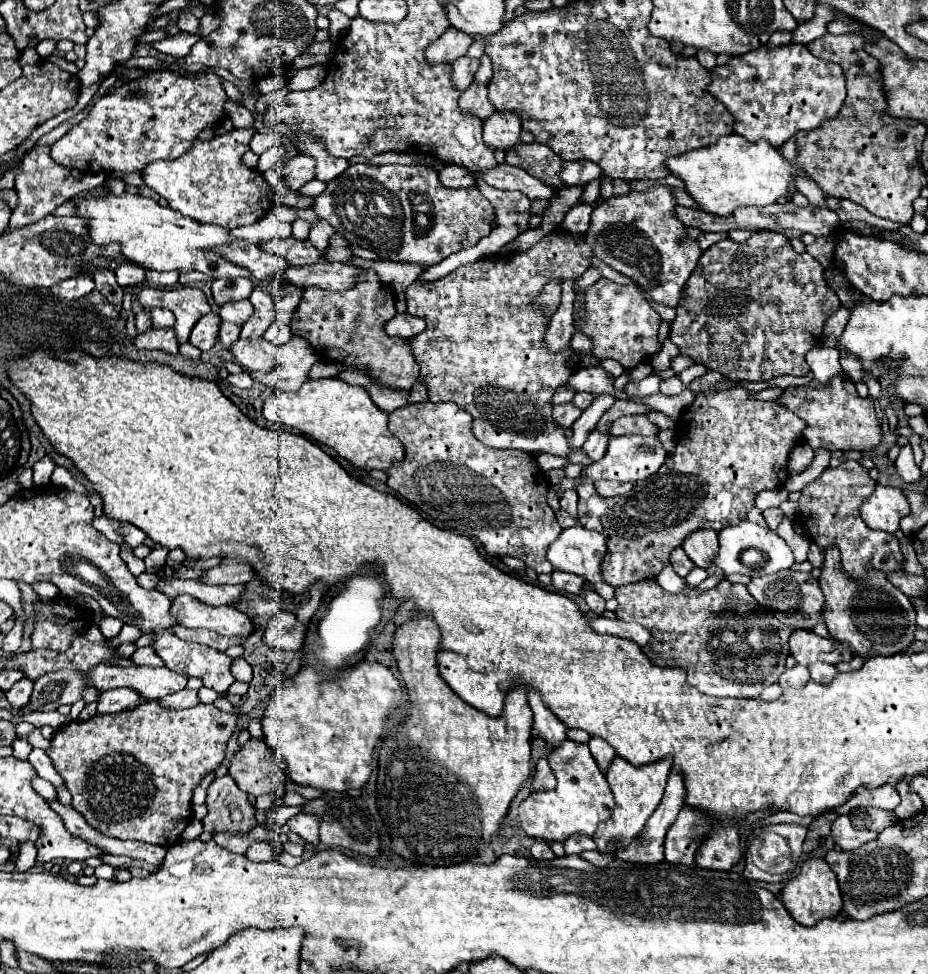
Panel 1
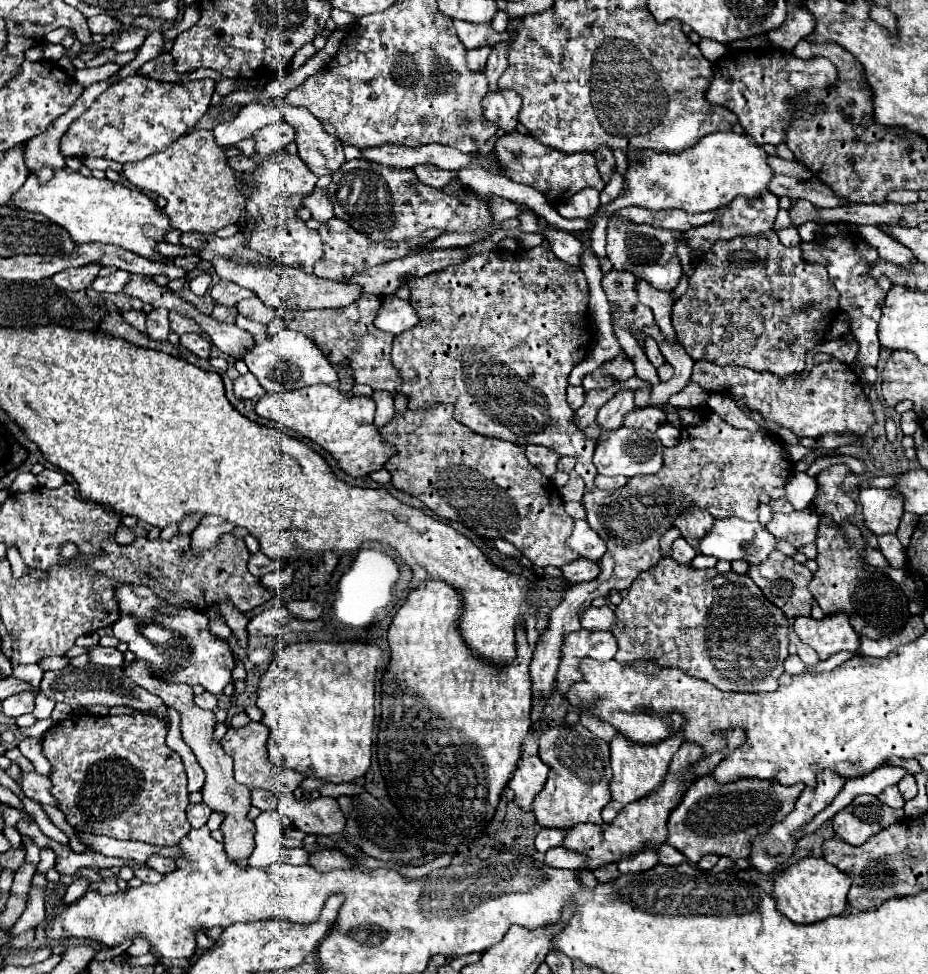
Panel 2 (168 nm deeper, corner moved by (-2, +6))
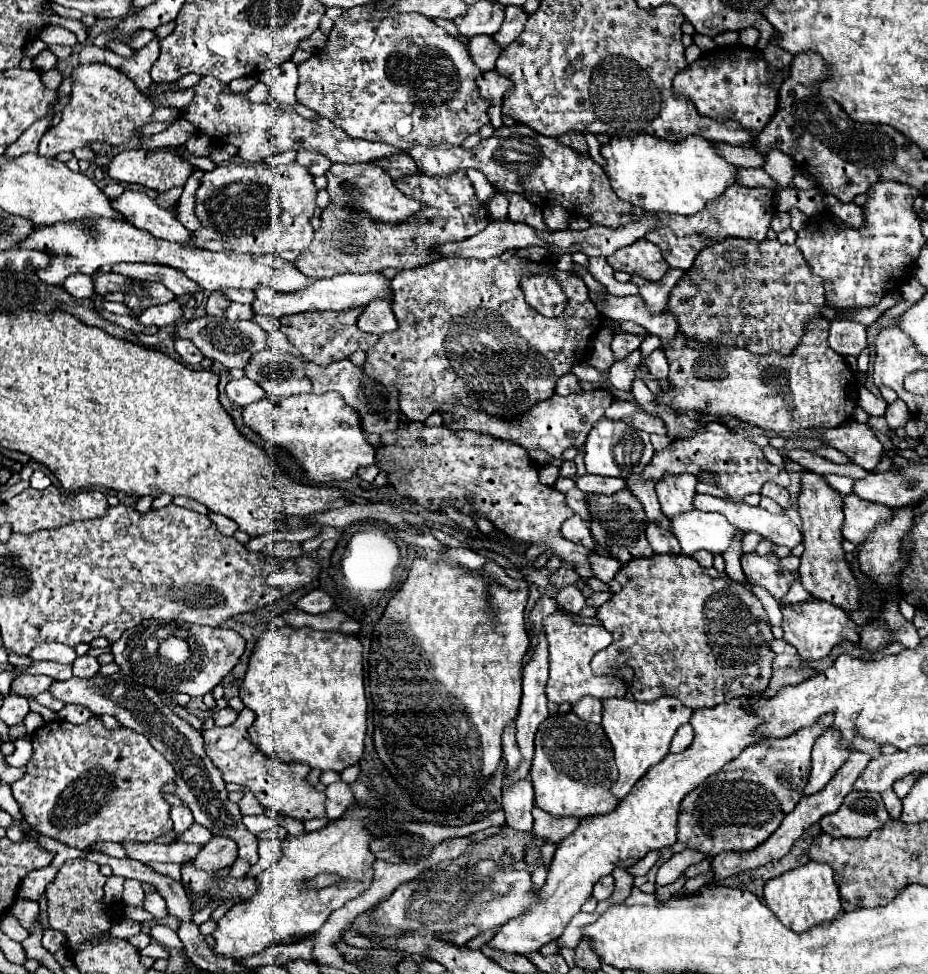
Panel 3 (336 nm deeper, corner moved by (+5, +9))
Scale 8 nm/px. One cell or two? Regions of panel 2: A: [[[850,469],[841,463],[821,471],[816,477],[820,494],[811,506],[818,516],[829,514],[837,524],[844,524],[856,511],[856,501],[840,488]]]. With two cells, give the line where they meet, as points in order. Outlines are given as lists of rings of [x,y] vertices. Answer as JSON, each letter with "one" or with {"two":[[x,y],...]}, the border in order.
{"A":"one"}

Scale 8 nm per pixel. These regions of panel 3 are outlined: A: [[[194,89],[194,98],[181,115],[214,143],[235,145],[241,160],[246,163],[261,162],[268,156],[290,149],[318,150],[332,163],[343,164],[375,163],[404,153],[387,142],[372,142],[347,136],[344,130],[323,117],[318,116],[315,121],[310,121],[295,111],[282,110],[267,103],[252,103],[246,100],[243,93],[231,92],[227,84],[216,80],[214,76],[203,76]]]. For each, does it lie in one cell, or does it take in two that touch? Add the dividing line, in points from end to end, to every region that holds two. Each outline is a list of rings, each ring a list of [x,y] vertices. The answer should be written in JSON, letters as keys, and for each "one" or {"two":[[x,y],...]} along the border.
{"A":"one"}

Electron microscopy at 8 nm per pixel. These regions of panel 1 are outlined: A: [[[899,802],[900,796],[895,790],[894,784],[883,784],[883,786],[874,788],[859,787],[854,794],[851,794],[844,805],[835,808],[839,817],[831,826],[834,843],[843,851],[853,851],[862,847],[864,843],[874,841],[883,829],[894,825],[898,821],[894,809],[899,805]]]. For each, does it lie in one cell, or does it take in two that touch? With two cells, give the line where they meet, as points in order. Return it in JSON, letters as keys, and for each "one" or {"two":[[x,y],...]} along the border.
{"A":{"two":[[893,811],[867,806],[852,808],[846,813],[839,815]]}}

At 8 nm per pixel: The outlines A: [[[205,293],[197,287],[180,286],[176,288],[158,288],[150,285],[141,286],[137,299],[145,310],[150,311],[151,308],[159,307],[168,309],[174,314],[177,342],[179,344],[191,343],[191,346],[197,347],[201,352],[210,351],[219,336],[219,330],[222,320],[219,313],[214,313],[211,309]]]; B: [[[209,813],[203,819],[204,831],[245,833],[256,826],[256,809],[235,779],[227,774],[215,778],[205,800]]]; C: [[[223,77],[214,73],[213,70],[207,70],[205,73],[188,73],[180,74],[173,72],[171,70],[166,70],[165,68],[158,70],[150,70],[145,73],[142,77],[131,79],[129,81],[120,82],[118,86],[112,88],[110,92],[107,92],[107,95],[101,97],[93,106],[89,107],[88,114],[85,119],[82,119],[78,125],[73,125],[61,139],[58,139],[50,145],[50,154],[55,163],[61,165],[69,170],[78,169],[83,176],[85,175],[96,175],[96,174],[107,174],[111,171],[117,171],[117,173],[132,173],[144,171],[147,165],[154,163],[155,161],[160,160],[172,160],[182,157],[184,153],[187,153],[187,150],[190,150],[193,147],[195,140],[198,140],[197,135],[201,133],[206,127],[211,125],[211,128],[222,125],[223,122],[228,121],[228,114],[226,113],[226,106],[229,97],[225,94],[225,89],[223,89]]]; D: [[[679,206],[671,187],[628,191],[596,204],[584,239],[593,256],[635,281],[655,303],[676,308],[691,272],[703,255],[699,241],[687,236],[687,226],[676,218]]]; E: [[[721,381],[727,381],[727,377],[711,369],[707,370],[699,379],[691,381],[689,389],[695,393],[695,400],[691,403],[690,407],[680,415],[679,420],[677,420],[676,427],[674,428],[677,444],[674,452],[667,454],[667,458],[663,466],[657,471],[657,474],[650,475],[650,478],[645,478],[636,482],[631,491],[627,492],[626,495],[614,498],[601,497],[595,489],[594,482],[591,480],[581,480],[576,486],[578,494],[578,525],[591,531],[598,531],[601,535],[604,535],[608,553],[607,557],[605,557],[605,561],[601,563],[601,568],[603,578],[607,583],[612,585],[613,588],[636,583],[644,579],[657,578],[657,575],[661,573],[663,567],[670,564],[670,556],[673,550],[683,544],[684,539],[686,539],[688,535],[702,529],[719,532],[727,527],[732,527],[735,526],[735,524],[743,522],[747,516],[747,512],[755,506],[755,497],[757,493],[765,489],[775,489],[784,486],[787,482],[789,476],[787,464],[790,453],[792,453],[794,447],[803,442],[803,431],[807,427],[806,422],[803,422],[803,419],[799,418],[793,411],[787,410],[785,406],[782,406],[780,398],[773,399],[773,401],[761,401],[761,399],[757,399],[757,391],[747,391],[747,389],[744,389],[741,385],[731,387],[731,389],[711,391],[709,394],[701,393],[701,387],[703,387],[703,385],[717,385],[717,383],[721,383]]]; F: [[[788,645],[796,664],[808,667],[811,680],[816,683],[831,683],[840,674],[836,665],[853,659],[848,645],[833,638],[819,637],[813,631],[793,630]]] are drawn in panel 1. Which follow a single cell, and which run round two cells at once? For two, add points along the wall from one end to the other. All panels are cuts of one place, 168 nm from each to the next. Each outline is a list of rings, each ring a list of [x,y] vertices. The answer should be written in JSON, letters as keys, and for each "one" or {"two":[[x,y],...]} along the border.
{"A":{"two":[[211,311],[206,312],[196,321],[188,336],[189,341]]},"B":"one","C":"one","D":"one","E":"one","F":{"two":[[835,666],[829,662],[817,661],[808,668]]}}

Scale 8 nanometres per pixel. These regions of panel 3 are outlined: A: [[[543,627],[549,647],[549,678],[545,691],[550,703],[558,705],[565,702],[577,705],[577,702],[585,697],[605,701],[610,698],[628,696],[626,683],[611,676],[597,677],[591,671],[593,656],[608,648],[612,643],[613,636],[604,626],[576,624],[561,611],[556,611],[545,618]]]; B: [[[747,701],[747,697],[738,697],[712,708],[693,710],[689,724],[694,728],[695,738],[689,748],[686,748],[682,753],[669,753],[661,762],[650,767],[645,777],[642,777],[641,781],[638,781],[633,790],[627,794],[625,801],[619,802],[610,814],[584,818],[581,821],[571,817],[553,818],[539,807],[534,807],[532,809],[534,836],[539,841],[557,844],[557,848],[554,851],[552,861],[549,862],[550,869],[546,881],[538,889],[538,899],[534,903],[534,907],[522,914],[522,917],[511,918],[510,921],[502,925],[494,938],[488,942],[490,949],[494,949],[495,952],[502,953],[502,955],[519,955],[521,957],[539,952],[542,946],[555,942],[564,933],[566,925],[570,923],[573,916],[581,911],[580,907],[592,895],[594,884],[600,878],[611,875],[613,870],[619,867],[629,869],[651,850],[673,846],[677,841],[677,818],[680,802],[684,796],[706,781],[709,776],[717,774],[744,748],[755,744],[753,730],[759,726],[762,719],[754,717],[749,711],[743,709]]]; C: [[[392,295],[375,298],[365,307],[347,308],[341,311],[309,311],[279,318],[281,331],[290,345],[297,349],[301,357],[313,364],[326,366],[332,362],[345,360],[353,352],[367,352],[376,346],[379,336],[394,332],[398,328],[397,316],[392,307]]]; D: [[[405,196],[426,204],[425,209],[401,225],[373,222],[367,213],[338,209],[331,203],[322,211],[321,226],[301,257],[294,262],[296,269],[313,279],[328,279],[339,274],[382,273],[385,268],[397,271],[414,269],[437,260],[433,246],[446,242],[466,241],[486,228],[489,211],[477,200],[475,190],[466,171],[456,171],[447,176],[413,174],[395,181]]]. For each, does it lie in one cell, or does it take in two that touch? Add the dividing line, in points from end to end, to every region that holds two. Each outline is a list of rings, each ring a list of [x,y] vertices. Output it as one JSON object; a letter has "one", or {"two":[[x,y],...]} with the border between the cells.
{"A":"one","B":{"two":[[581,821],[569,833],[557,845]]},"C":{"two":[[363,307],[356,323],[363,331],[374,333],[378,337]]},"D":"one"}

